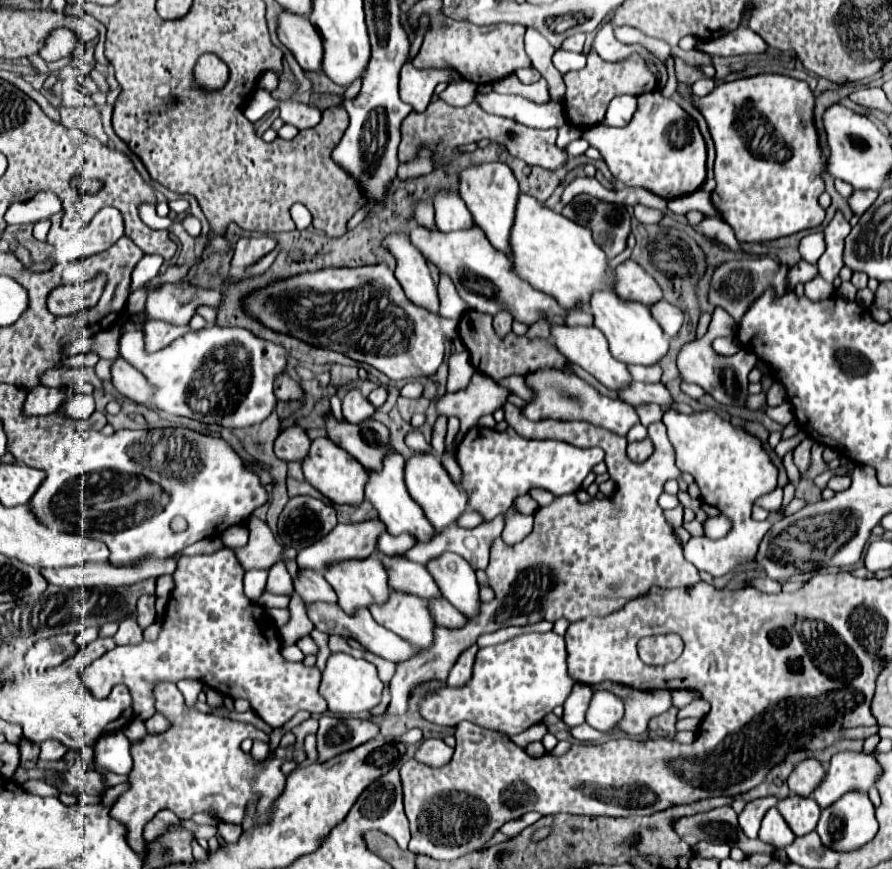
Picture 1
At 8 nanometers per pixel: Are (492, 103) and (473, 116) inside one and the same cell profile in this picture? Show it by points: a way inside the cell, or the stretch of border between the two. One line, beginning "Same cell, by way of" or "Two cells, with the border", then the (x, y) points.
Two cells, with the border (474, 101), (488, 114), (509, 118), (530, 128), (558, 129)

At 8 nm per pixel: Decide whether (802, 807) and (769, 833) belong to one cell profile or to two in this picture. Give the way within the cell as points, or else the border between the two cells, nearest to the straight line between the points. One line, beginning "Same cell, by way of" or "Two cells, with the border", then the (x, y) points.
Two cells, with the border (777, 807), (779, 813), (782, 815), (782, 818), (784, 818), (786, 824), (790, 827), (790, 830), (792, 830), (792, 832), (795, 834), (795, 837)

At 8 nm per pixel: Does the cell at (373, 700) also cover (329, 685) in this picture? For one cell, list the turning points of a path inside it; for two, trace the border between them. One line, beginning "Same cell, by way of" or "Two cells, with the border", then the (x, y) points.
Same cell, by way of (335, 684)

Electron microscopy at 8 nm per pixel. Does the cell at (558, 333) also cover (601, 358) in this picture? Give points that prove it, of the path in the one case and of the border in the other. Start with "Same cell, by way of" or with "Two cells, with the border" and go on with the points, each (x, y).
Same cell, by way of (601, 350)

